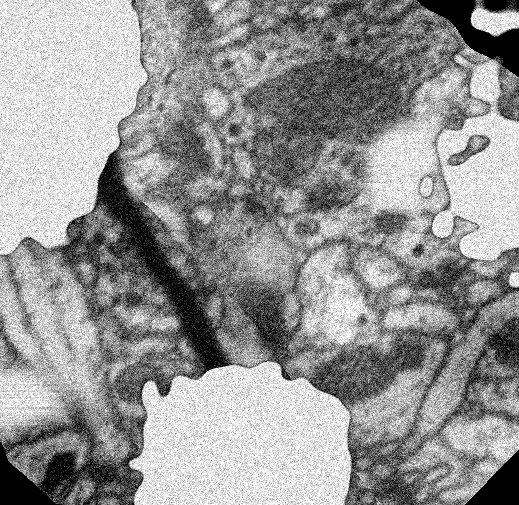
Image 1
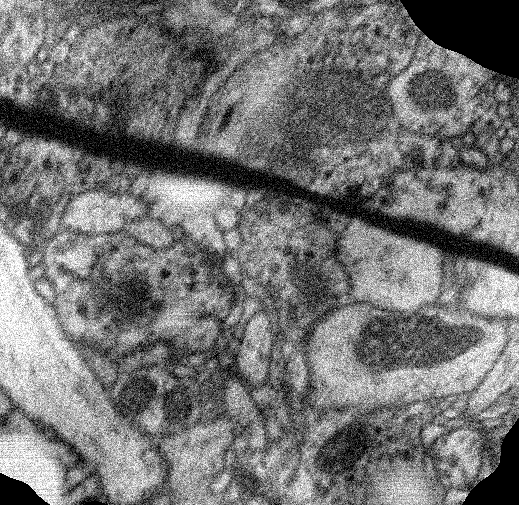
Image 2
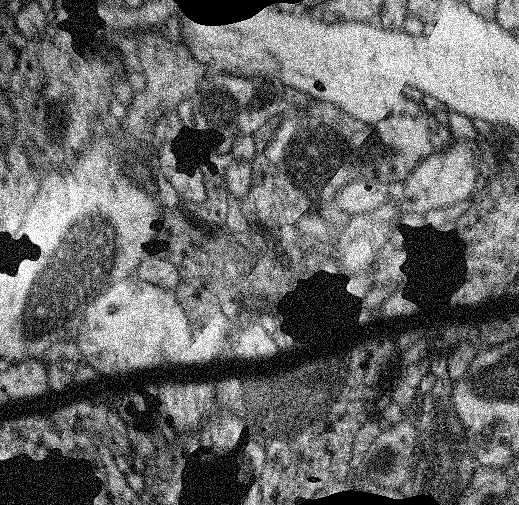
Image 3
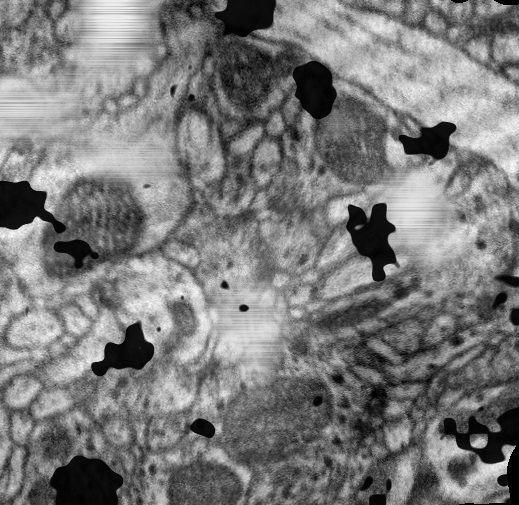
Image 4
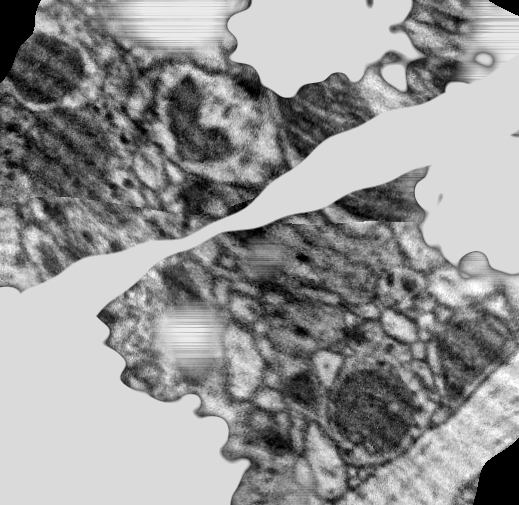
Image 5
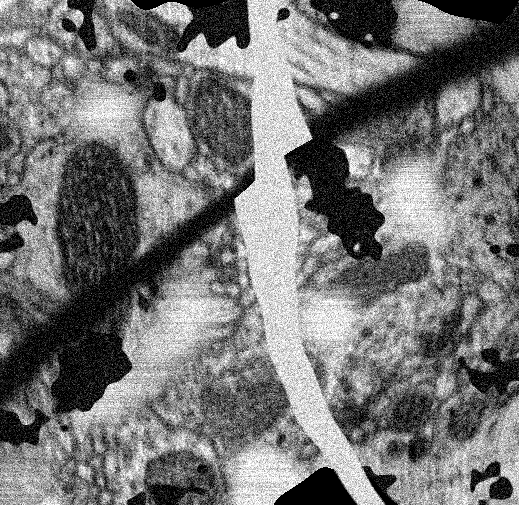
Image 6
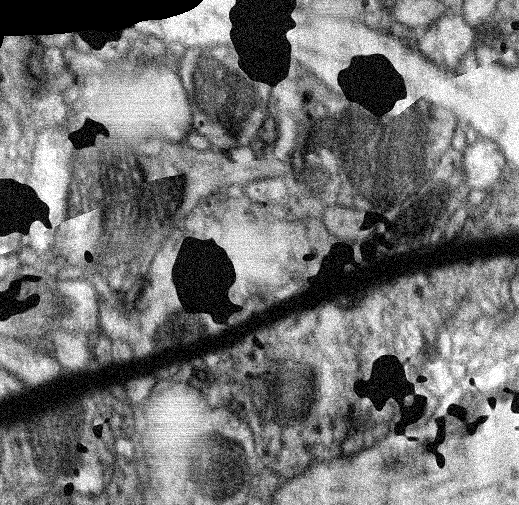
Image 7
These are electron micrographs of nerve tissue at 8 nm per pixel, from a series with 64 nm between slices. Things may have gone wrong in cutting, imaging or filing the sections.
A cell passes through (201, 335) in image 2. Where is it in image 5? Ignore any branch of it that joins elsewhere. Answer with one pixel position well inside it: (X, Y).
(395, 325)

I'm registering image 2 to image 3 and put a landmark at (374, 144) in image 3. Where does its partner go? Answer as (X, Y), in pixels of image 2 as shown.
(113, 266)

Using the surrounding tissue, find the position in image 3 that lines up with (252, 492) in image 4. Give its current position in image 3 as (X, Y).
(267, 474)

